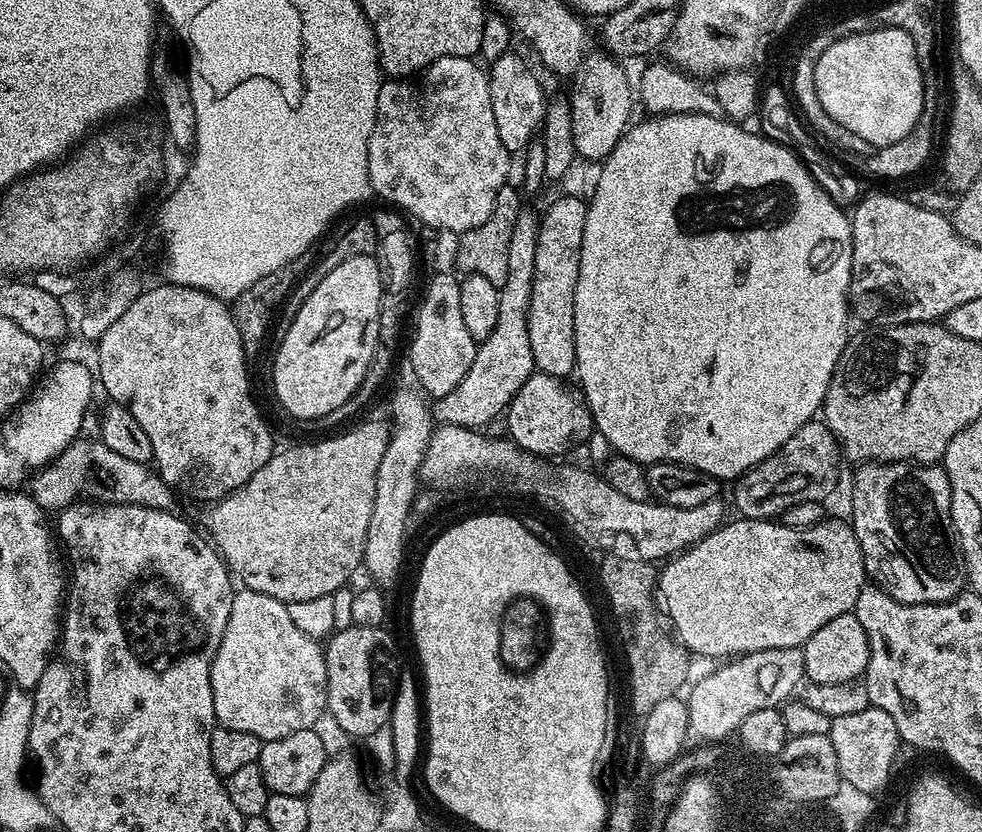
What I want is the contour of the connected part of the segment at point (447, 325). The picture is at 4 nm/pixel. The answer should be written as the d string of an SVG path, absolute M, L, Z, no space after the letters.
M437 272L432 276L428 293L416 316L416 333L412 336L412 372L425 388L423 391L432 398L450 394L450 390L466 378L466 370L470 370L478 347L477 340L470 336L462 320L459 301L461 281L454 277L446 272Z

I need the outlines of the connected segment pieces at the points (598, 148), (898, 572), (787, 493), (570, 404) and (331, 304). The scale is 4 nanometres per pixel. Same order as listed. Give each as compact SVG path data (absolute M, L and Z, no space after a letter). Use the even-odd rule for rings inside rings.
M611 59L600 64L600 72L592 72L570 96L572 121L574 122L574 146L576 155L581 161L607 160L616 149L616 144L629 127L632 116L632 88L624 77L624 72ZM609 60L609 61L608 61ZM629 119L629 120L628 120Z
M864 462L857 468L860 469L852 476L852 516L850 515L850 523L854 531L856 531L858 542L862 546L864 571L867 579L883 588L885 592L889 592L895 600L903 604L943 604L955 601L965 587L966 573L962 563L960 542L956 529L952 526L950 478L945 474L943 467L936 464L917 464L915 462Z
M816 418L809 420L773 456L767 456L762 463L755 464L735 481L736 508L740 511L737 513L745 520L772 520L798 502L827 501L827 496L835 490L836 483L840 480L840 460L842 461L841 449L828 425Z
M533 371L531 378L518 390L518 394L509 404L506 413L508 432L513 444L524 452L530 452L541 458L560 458L563 452L571 448L587 445L588 437L594 431L592 412L584 402L584 397L575 387L567 388L565 381L558 376L547 376L545 372Z
M355 256L354 258L346 258L346 262L342 262L342 266L330 270L330 274L326 274L322 278L322 282L318 282L318 287L314 290L314 294L310 294L302 302L302 306L296 311L296 317L287 325L288 329L284 332L284 337L280 340L280 345L276 348L276 361L272 364L272 384L276 387L276 396L280 399L280 404L292 416L297 416L300 420L316 420L330 415L334 410L338 410L338 406L342 406L347 402L353 394L360 389L360 384L364 381L364 376L368 372L368 368L376 358L376 346L380 342L380 306L384 299L384 285L380 282L380 262L376 256Z

